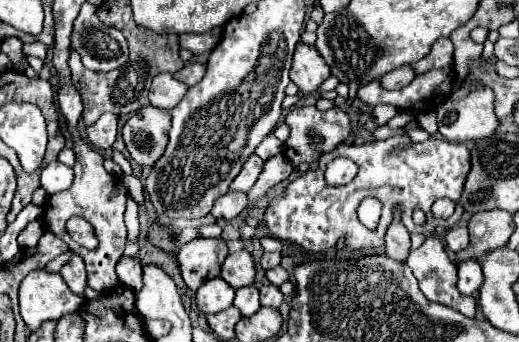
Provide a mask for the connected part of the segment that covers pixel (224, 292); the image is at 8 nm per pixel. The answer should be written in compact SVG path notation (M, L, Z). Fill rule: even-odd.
M213 278L195 292L197 308L205 314L217 314L229 308L233 304L233 298L235 298L235 288L223 282L223 278Z

